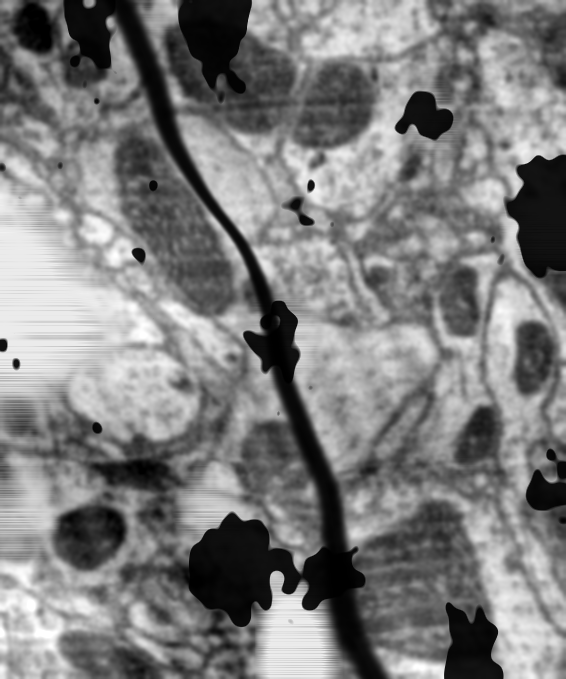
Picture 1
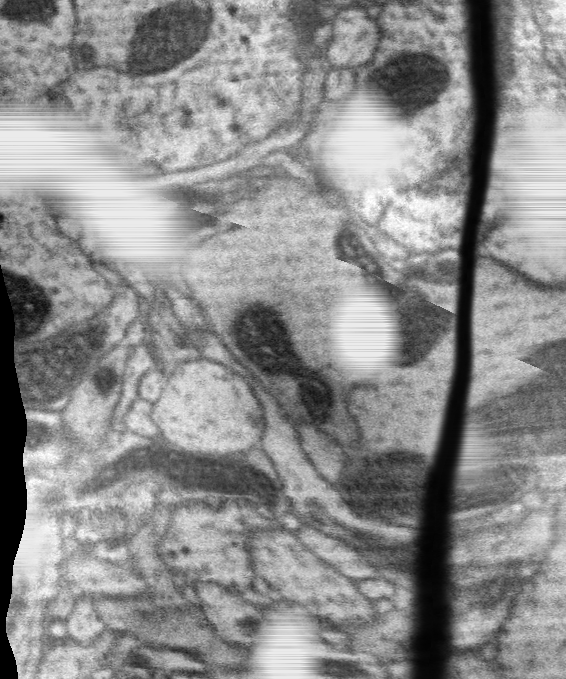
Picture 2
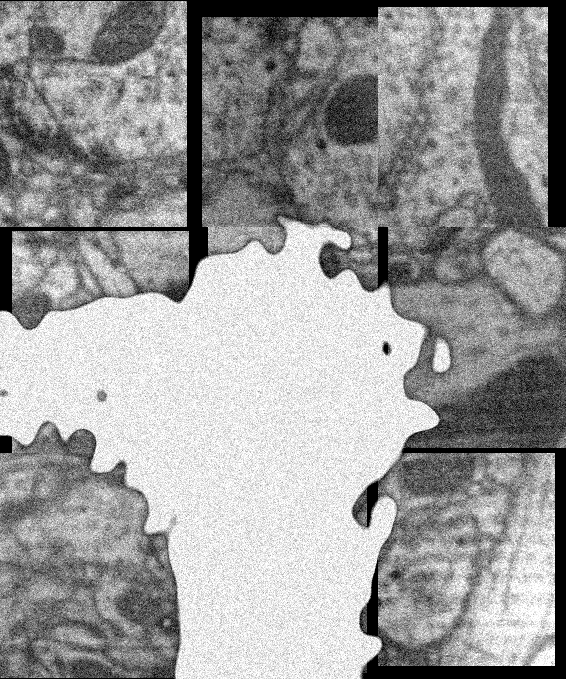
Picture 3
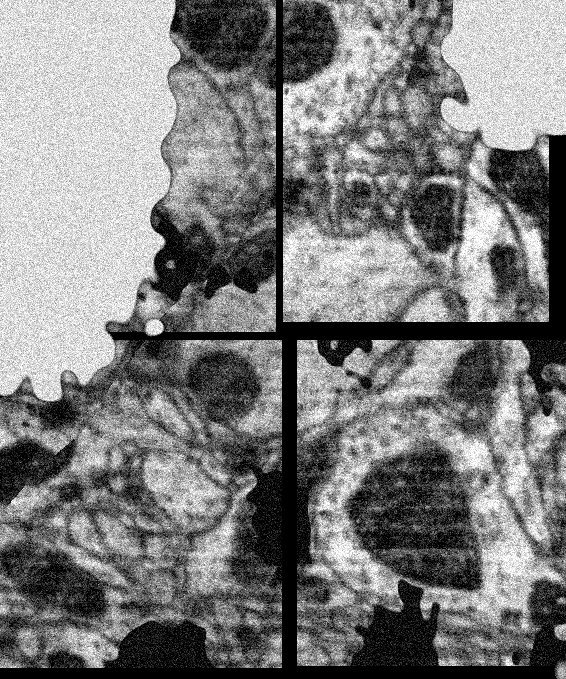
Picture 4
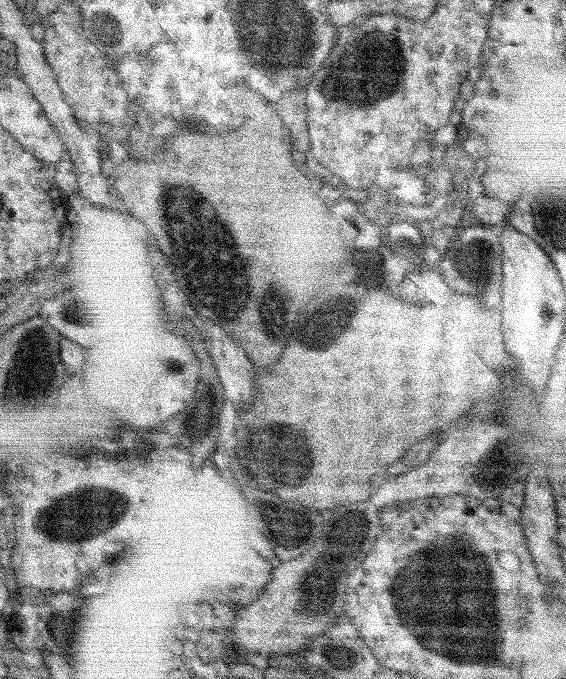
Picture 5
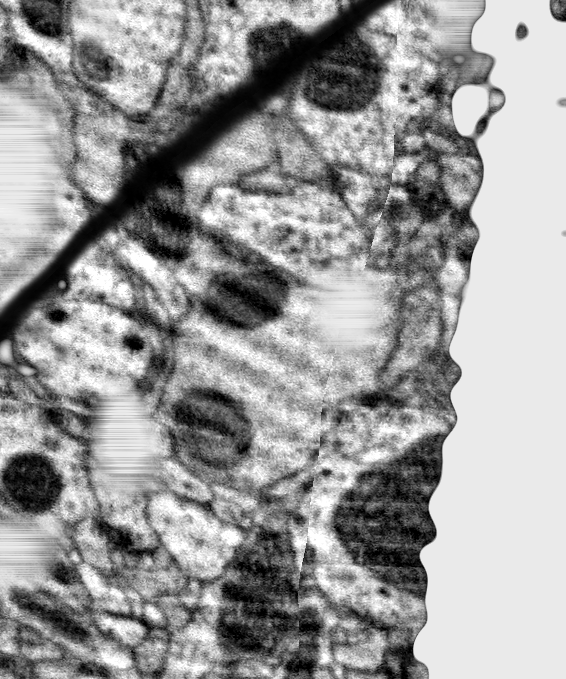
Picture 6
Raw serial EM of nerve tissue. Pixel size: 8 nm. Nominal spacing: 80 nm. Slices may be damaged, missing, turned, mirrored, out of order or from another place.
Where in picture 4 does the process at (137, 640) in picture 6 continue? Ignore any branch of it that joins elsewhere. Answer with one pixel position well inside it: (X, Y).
(105, 571)

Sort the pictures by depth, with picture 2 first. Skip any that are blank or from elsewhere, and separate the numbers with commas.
2, 3, 5, 4, 1, 6

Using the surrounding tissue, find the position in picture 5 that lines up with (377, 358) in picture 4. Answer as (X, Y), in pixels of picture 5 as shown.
(413, 434)

